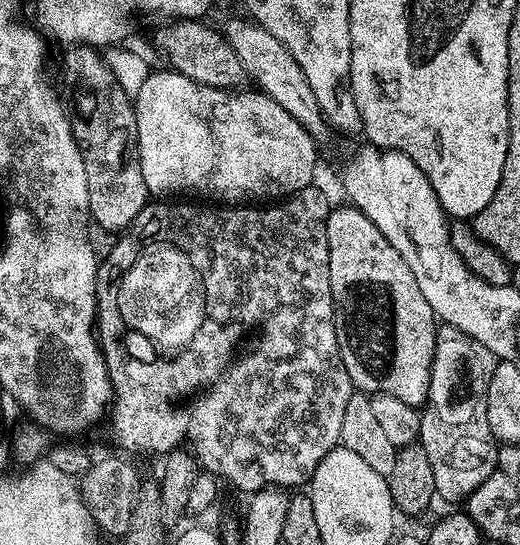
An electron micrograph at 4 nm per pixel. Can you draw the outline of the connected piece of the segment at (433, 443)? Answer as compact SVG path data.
M451 325L437 326L433 363L430 368L429 395L421 410L418 444L431 464L435 496L440 501L458 504L465 502L472 491L476 491L495 470L500 447L494 432L491 431L491 424L488 423L487 391L497 362L488 347L484 347L484 343L476 343L472 335L464 335L464 331Z

